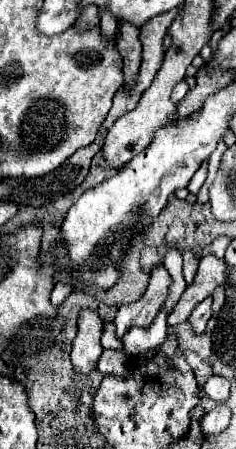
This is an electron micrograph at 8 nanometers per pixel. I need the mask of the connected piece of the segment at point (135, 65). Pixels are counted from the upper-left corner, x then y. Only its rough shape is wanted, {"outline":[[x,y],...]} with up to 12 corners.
{"outline":[[119,20],[117,50],[125,64],[125,84],[141,66],[139,30]]}

